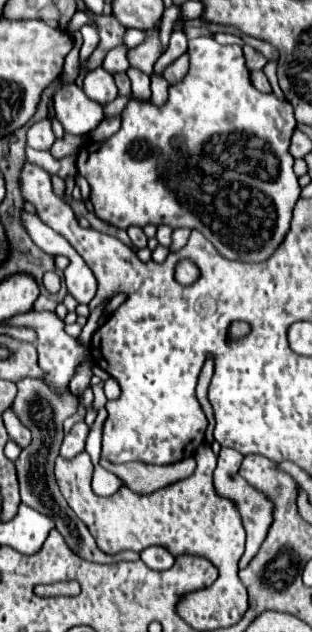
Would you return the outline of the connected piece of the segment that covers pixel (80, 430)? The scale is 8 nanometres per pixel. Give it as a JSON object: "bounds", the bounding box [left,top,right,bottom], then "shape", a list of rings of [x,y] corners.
{"bounds":[60,421,88,459],"shape":[[[84,421],[76,423],[72,427],[72,431],[64,437],[64,443],[60,447],[60,455],[66,457],[66,459],[72,459],[74,455],[82,453],[84,451],[84,441],[86,441],[86,435],[88,435],[88,425]]]}

